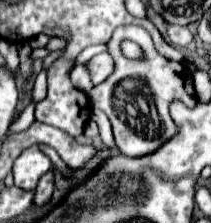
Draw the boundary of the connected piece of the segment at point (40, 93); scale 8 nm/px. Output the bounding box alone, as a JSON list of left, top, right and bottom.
[32,70,47,103]

